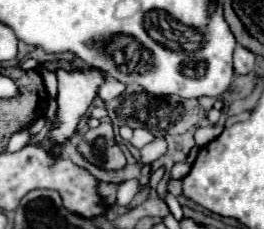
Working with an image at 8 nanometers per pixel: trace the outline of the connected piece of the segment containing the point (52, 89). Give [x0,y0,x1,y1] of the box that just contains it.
[39,66,58,99]

